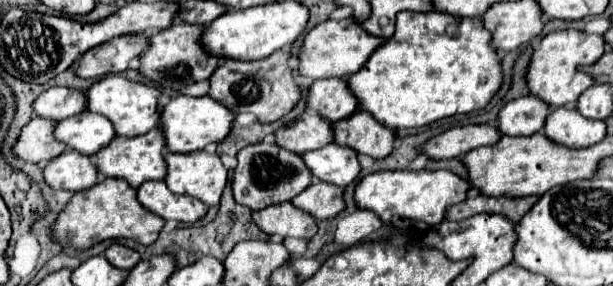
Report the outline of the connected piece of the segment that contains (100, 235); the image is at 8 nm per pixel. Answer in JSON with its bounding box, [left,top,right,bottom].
[53,178,165,250]

